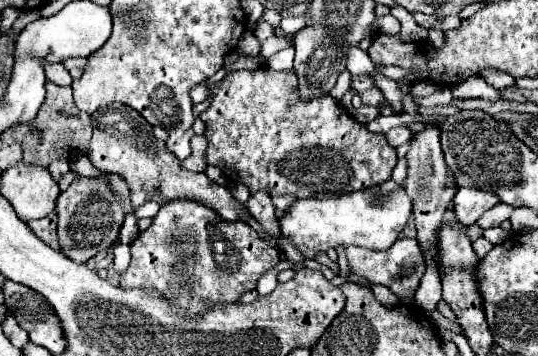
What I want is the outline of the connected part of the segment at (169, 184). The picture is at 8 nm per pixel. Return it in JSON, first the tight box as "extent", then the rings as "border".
{"extent":[87,104,239,222],"border":[[[109,104],[107,108],[99,108],[91,118],[93,118],[93,138],[87,156],[99,170],[119,174],[127,180],[131,188],[133,208],[149,200],[155,200],[163,206],[167,204],[167,200],[183,198],[183,200],[199,200],[201,204],[207,204],[207,208],[215,208],[215,212],[219,212],[223,220],[229,222],[239,220],[231,192],[225,186],[211,182],[205,174],[181,168],[181,160],[173,152],[167,152],[163,140],[157,140],[153,136],[153,126],[147,124],[147,120],[143,120],[139,112],[123,104]]]}

